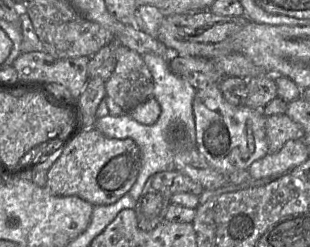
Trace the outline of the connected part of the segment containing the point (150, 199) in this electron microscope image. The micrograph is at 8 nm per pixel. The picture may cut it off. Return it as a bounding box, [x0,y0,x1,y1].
[133,170,204,231]

